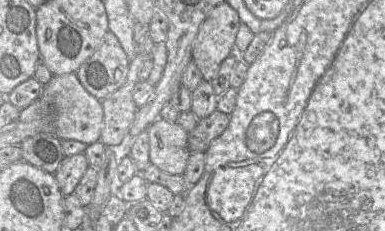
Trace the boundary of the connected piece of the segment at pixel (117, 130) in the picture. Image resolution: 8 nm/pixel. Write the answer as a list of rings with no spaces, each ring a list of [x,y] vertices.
[[[136,54],[129,62],[124,84],[101,100],[104,122],[100,141],[106,147],[120,148],[126,145],[124,138],[128,135],[138,108],[133,101],[133,88],[139,81],[138,74],[145,60],[146,55]]]

